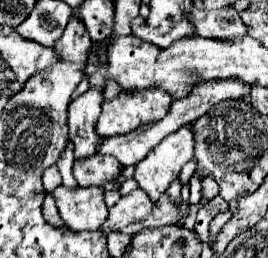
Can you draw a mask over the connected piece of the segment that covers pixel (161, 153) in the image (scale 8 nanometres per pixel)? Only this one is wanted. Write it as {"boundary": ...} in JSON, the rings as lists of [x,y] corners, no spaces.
{"boundary":[[[193,122],[181,126],[181,130],[171,132],[163,138],[137,166],[135,180],[149,194],[149,198],[159,200],[169,184],[179,176],[181,168],[193,158]]]}

